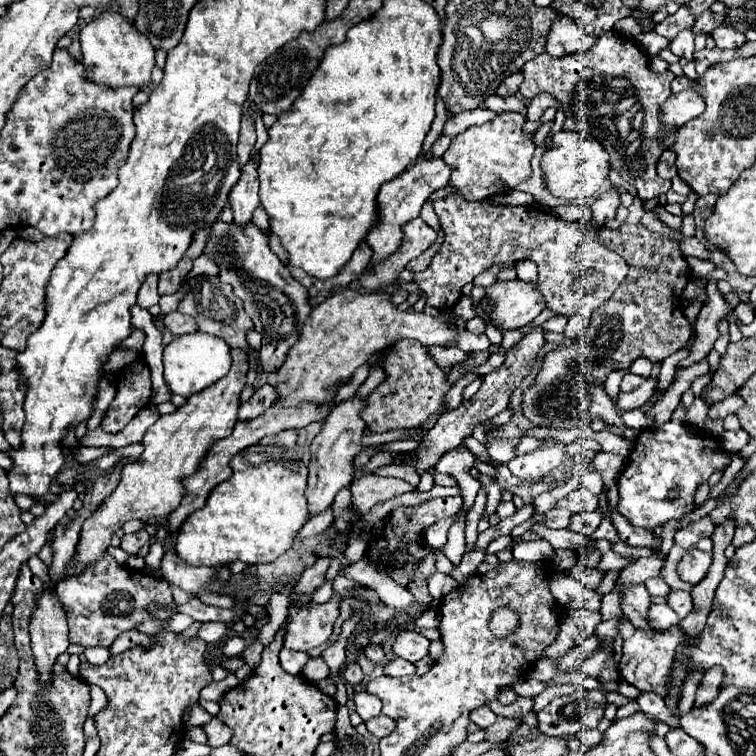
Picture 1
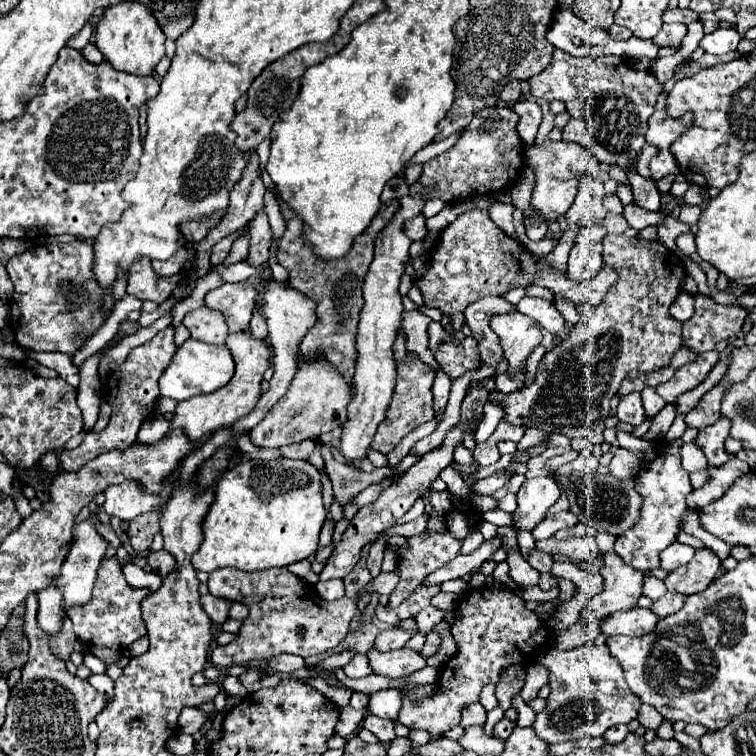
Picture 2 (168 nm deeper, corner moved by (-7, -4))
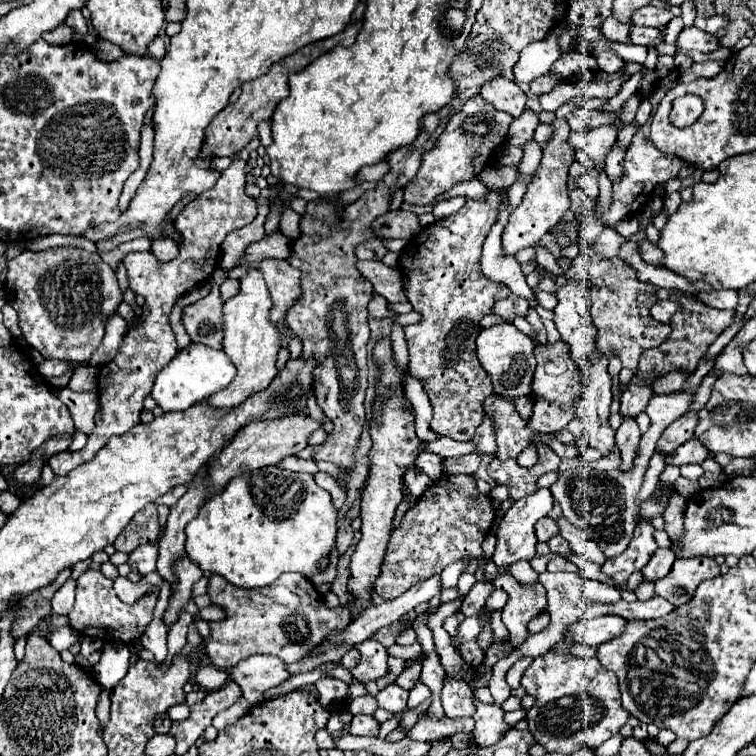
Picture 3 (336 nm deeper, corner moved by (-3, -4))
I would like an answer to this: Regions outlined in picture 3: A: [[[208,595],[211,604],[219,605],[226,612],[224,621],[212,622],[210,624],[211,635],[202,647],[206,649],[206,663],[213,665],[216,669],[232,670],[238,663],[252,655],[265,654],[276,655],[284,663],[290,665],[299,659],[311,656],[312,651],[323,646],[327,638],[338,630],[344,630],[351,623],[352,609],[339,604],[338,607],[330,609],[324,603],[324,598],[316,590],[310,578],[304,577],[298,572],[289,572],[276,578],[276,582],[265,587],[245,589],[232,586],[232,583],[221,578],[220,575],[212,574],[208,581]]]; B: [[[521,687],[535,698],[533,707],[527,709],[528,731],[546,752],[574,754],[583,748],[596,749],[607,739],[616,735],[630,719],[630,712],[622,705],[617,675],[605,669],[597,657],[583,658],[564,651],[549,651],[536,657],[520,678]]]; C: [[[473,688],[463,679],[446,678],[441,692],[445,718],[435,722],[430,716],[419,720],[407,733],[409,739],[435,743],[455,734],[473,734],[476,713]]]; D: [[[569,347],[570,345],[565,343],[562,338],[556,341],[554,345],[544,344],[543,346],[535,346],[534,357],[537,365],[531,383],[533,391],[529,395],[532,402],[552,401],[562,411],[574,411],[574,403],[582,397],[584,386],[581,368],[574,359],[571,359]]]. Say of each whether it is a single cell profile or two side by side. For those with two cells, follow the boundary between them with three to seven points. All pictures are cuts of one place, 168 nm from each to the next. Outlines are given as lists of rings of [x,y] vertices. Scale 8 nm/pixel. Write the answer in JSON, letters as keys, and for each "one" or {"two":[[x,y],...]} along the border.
{"A":"one","B":"one","C":{"two":[[445,718],[459,718],[472,718]]},"D":"one"}

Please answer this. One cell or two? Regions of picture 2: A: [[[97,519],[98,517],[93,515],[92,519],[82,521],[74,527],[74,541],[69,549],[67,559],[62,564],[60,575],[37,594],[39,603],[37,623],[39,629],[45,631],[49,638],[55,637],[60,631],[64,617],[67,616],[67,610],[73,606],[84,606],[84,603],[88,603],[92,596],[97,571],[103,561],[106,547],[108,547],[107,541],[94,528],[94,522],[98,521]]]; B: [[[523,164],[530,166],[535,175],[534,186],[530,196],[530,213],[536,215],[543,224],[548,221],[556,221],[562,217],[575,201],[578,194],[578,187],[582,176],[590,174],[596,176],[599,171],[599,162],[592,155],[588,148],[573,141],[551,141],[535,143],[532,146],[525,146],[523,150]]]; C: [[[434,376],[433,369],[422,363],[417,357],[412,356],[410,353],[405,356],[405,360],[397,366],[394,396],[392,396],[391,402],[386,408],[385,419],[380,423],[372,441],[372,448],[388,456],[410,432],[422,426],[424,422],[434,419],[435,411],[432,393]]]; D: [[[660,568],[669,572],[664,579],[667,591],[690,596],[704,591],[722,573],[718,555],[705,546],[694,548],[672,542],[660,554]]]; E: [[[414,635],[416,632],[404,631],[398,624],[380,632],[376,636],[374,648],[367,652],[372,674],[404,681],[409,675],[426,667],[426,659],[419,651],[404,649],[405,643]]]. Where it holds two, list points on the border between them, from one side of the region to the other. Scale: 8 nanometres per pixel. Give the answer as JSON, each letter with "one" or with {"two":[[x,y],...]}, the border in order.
{"A":"one","B":"one","C":"one","D":{"two":[[695,548],[693,556],[685,564],[669,572]]},"E":{"two":[[374,648],[381,652],[403,648]]}}

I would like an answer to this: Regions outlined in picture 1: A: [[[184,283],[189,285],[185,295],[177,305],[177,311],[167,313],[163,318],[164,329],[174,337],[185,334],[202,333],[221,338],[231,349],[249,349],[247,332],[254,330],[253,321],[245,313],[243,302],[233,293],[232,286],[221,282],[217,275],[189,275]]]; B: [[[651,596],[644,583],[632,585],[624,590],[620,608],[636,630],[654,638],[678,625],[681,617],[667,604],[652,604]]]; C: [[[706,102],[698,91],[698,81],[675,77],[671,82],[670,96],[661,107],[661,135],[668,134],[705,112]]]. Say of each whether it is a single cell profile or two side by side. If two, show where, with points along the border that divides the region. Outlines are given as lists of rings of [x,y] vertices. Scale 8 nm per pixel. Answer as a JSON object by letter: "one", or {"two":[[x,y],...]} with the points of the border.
{"A":{"two":[[177,311],[188,315],[193,320],[197,330]]},"B":{"two":[[652,604],[647,611],[646,619],[660,631]]},"C":"one"}

